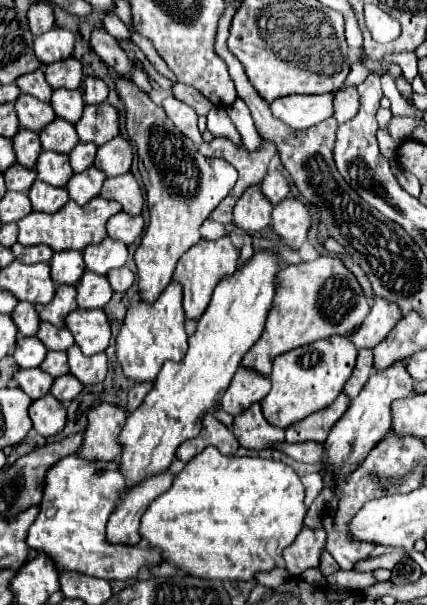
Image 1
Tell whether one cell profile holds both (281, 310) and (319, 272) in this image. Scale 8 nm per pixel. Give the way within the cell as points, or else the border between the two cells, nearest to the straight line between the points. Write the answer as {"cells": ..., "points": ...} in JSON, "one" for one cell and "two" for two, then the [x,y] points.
{"cells":"one","points":[[297,292]]}

